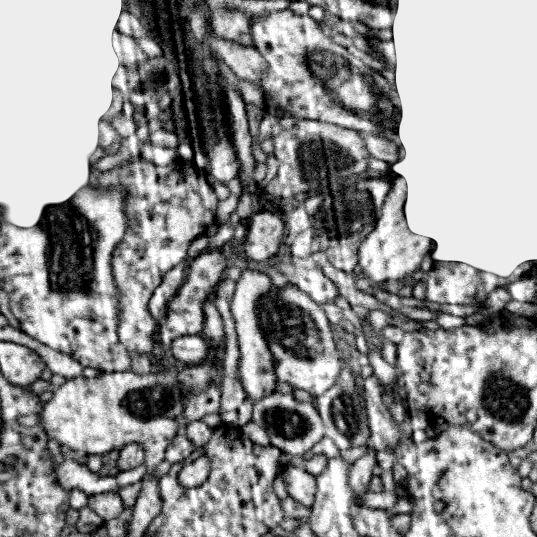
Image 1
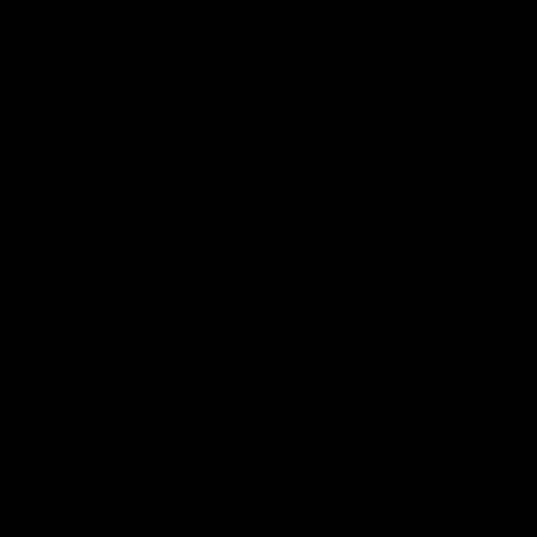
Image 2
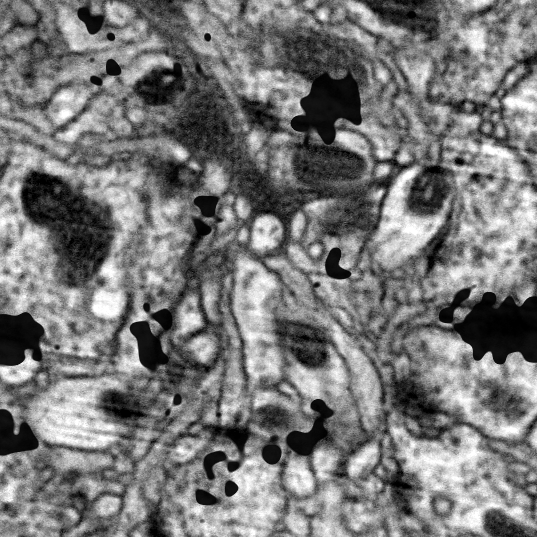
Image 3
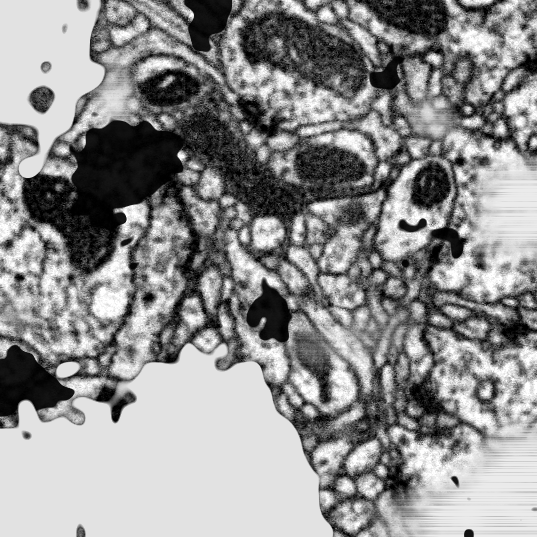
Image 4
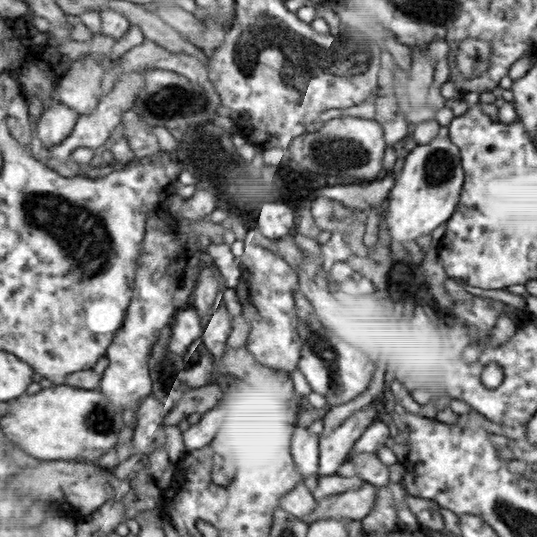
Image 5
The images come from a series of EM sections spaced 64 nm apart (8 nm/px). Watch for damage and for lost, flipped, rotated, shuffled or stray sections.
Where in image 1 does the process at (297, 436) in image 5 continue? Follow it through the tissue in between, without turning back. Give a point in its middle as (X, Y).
(299, 486)

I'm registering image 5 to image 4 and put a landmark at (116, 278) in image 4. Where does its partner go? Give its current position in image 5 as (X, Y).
(109, 292)

